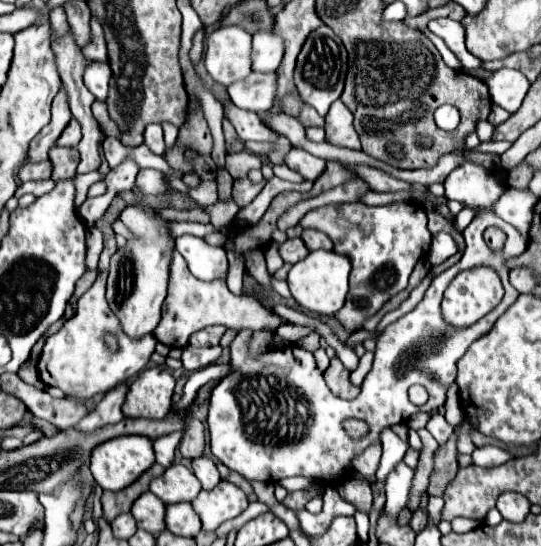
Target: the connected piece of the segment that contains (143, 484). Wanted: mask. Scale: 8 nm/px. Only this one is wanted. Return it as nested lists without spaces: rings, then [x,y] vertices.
[[[155,463],[155,465],[151,465],[151,467],[149,467],[133,485],[125,487],[125,489],[121,489],[121,491],[117,491],[117,493],[105,491],[103,497],[101,497],[103,511],[105,511],[105,519],[113,521],[117,515],[127,513],[127,511],[131,509],[133,501],[135,501],[141,493],[149,491],[151,479],[153,479],[153,477],[159,477],[163,471],[165,471],[165,467],[159,465],[159,463]]]

